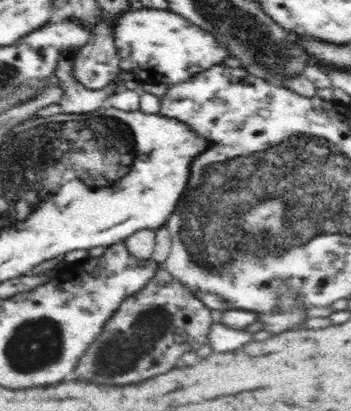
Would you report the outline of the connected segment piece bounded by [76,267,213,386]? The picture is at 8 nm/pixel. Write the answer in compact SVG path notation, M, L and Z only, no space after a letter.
M160 267L150 282L135 295L130 295L106 321L105 327L82 356L76 368L78 380L94 384L124 386L148 380L176 366L178 358L206 343L212 322L212 309L194 293Z

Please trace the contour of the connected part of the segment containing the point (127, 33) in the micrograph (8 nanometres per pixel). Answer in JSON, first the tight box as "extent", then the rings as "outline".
{"extent":[114,8,231,84],"outline":[[[146,8],[126,10],[116,16],[114,45],[118,51],[120,68],[133,74],[139,82],[146,84],[178,84],[186,82],[198,72],[223,64],[231,54],[210,32],[194,26],[183,16],[171,10]]]}

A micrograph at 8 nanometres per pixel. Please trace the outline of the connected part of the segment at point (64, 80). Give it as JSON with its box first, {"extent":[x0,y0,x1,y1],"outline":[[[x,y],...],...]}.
{"extent":[53,49,116,114],"outline":[[[66,49],[56,63],[53,77],[57,77],[62,87],[63,95],[60,99],[62,112],[66,114],[96,113],[102,106],[102,102],[114,94],[116,85],[111,83],[109,90],[90,91],[82,83],[78,83],[72,75],[72,64],[74,64],[74,51]]]}

